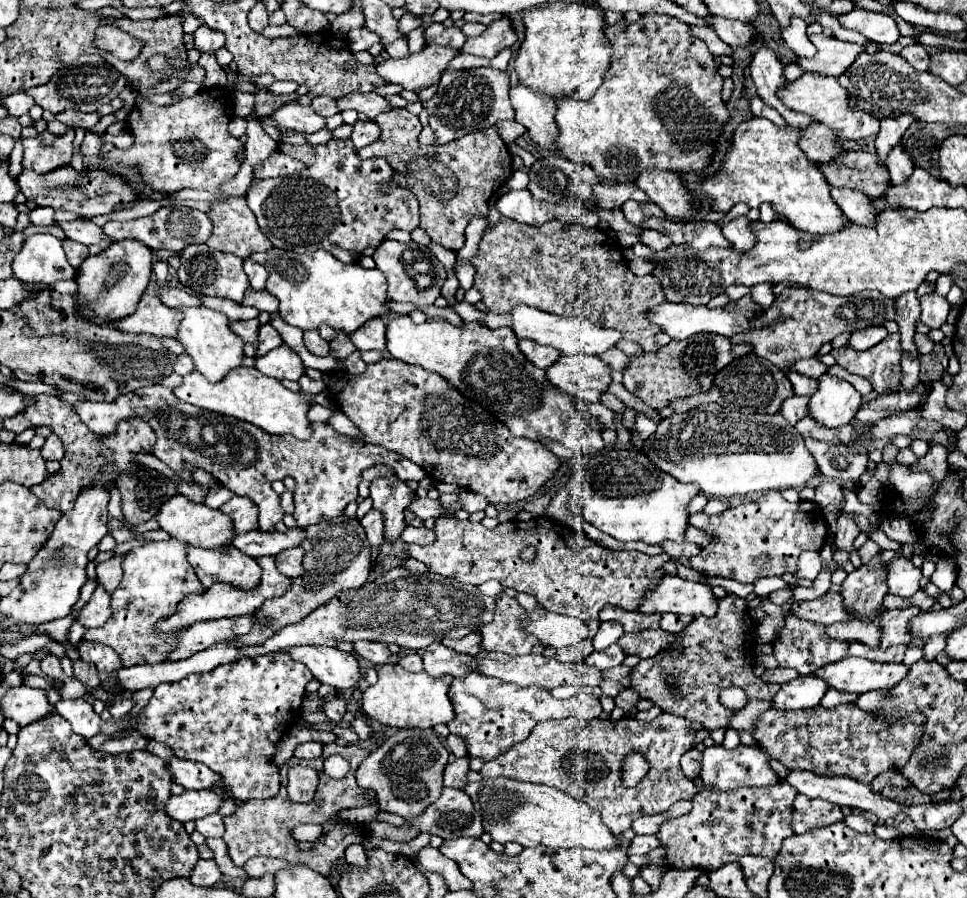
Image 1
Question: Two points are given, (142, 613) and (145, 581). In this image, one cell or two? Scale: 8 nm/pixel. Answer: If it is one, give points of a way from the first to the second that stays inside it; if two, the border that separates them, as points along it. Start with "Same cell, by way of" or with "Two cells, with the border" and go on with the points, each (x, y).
Same cell, by way of (148, 602)

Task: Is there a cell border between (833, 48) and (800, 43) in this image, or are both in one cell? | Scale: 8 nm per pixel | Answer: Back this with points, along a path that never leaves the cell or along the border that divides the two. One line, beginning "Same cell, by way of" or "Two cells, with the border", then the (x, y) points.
Two cells, with the border (797, 57), (813, 58), (817, 54), (817, 48), (815, 47), (815, 45), (813, 45), (811, 37)

